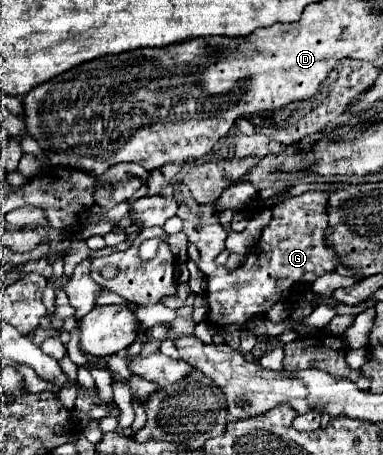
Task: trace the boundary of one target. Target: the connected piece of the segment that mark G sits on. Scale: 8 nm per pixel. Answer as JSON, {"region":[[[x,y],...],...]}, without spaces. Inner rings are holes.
{"region":[[[308,191],[291,197],[293,201],[283,201],[273,207],[273,217],[263,229],[263,235],[259,239],[259,245],[249,255],[249,261],[243,266],[228,271],[225,266],[216,266],[214,259],[216,252],[225,249],[227,232],[221,225],[217,205],[201,205],[201,209],[195,213],[181,203],[177,217],[183,221],[182,231],[188,241],[196,245],[199,250],[199,269],[207,277],[205,296],[209,303],[209,317],[207,321],[211,325],[237,325],[243,329],[243,325],[253,319],[255,315],[265,315],[277,301],[281,301],[281,295],[295,293],[301,285],[311,285],[317,277],[335,271],[337,267],[337,255],[335,251],[325,243],[325,231],[329,225],[327,215],[328,194],[321,191]],[[195,223],[201,223],[201,229],[193,229]],[[259,259],[261,259],[261,271],[259,271]],[[244,279],[241,283],[241,280]]]}

